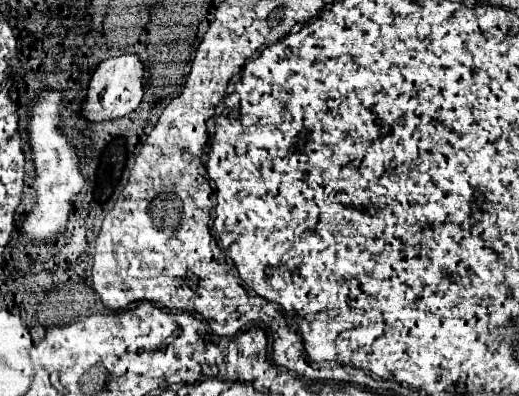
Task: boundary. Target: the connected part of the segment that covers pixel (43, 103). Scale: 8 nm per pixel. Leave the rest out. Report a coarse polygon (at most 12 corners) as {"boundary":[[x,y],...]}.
{"boundary":[[63,92],[31,102],[31,240],[55,240],[85,180],[59,128]]}

